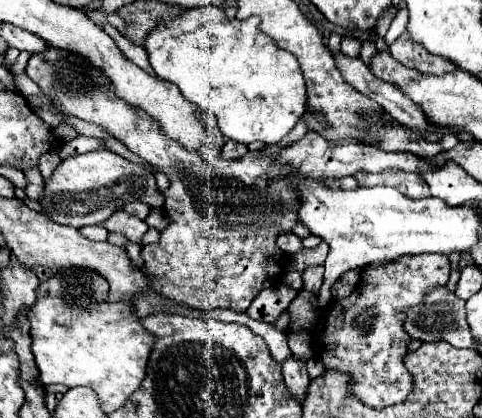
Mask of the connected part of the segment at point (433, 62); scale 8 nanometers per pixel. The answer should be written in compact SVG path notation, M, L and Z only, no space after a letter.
M404 31L390 45L390 55L398 63L402 63L404 67L416 69L424 75L444 75L444 73L452 73L456 69L456 65L450 63L448 59L432 55L430 51L426 51L426 47L422 47L422 43L414 41L408 31Z

